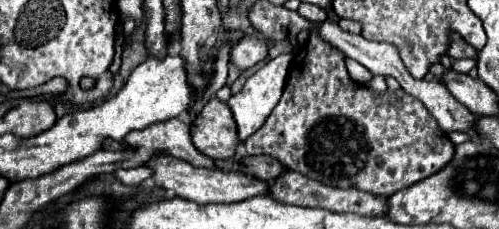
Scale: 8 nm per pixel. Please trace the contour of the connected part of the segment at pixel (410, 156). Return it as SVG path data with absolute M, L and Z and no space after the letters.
M312 28L306 46L294 56L290 76L278 106L268 116L266 124L252 134L244 146L248 156L268 154L278 158L286 168L310 176L318 182L338 188L360 188L380 196L392 196L394 192L408 188L444 168L454 156L454 144L448 134L438 128L438 122L424 104L404 90L396 92L374 92L364 84L354 82L346 70L346 56L324 42Z

